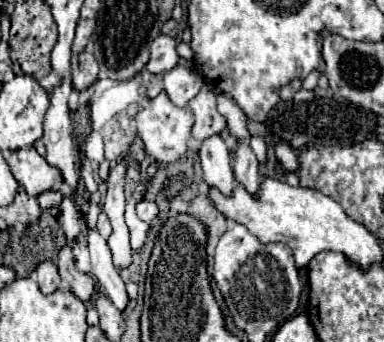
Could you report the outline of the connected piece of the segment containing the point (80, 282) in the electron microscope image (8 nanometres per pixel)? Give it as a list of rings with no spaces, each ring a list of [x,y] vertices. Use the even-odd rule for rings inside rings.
[[[62,247],[60,255],[58,255],[58,271],[62,281],[66,283],[66,287],[80,299],[80,301],[88,301],[96,295],[96,283],[94,277],[90,277],[88,273],[82,273],[76,267],[76,259],[72,255],[72,247]]]

